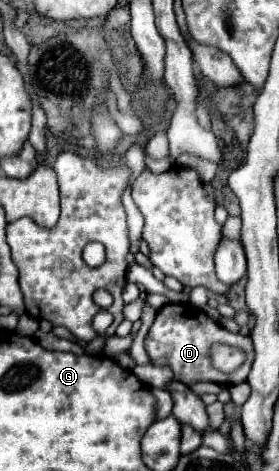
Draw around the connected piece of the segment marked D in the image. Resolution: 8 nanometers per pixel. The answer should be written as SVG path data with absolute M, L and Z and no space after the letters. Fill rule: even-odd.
M166 304L158 310L156 320L146 334L146 352L152 358L152 364L170 366L174 370L176 380L180 380L184 384L190 384L190 382L196 382L196 380L216 382L216 384L222 384L222 386L232 386L232 384L246 382L252 360L254 360L254 350L252 350L250 336L228 332L224 326L214 324L214 320L210 320L204 314L204 310L194 308L192 304ZM216 342L224 342L226 346L238 346L246 354L246 362L230 374L222 374L220 370L214 370L214 366L210 362L210 350Z

